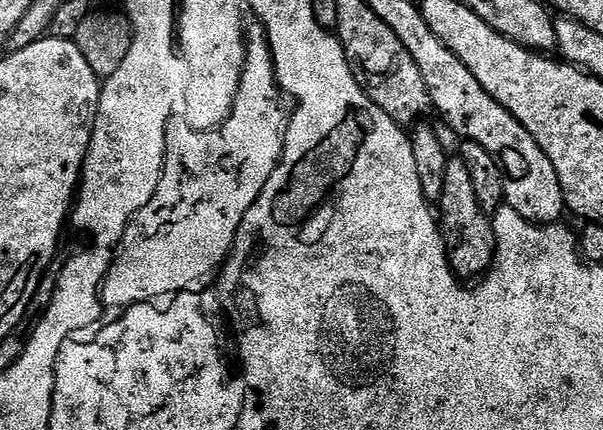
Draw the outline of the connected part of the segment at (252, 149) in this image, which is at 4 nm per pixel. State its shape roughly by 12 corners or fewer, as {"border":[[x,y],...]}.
{"border":[[268,33],[215,130],[166,132],[103,304],[215,275],[284,153]]}

